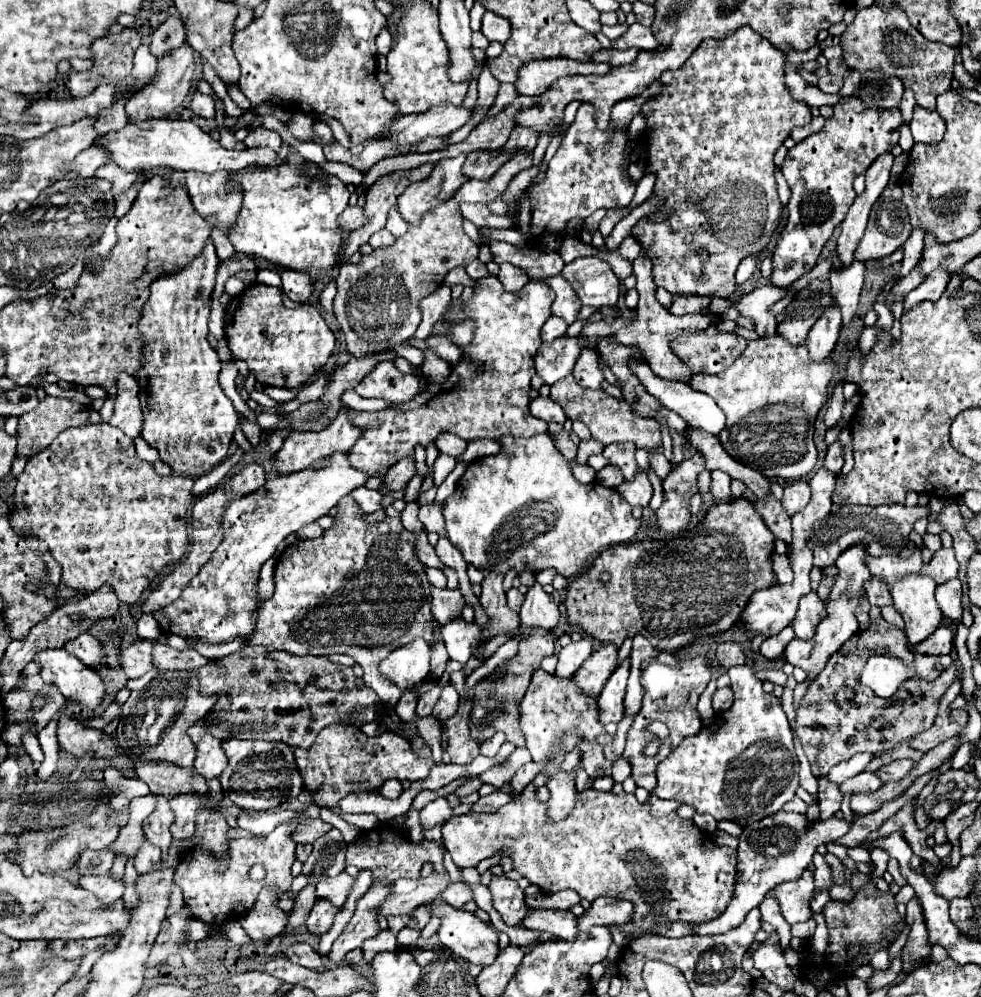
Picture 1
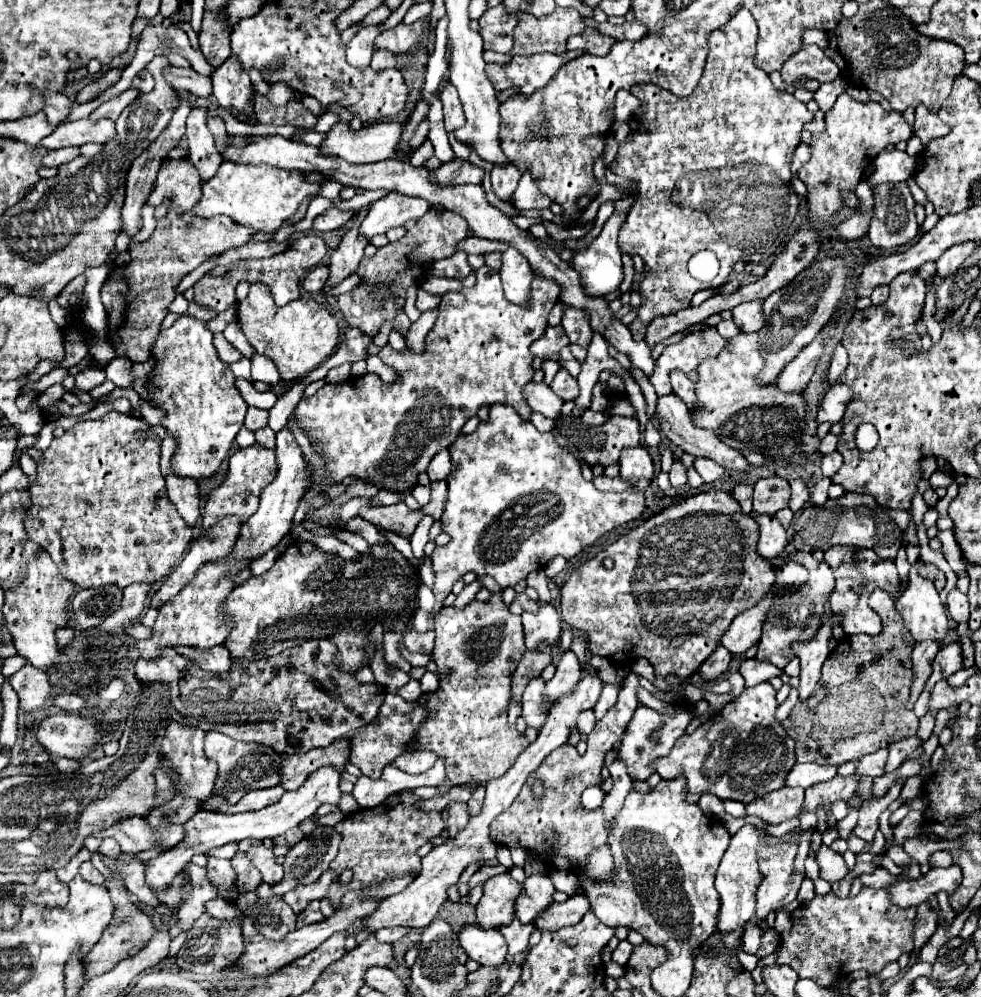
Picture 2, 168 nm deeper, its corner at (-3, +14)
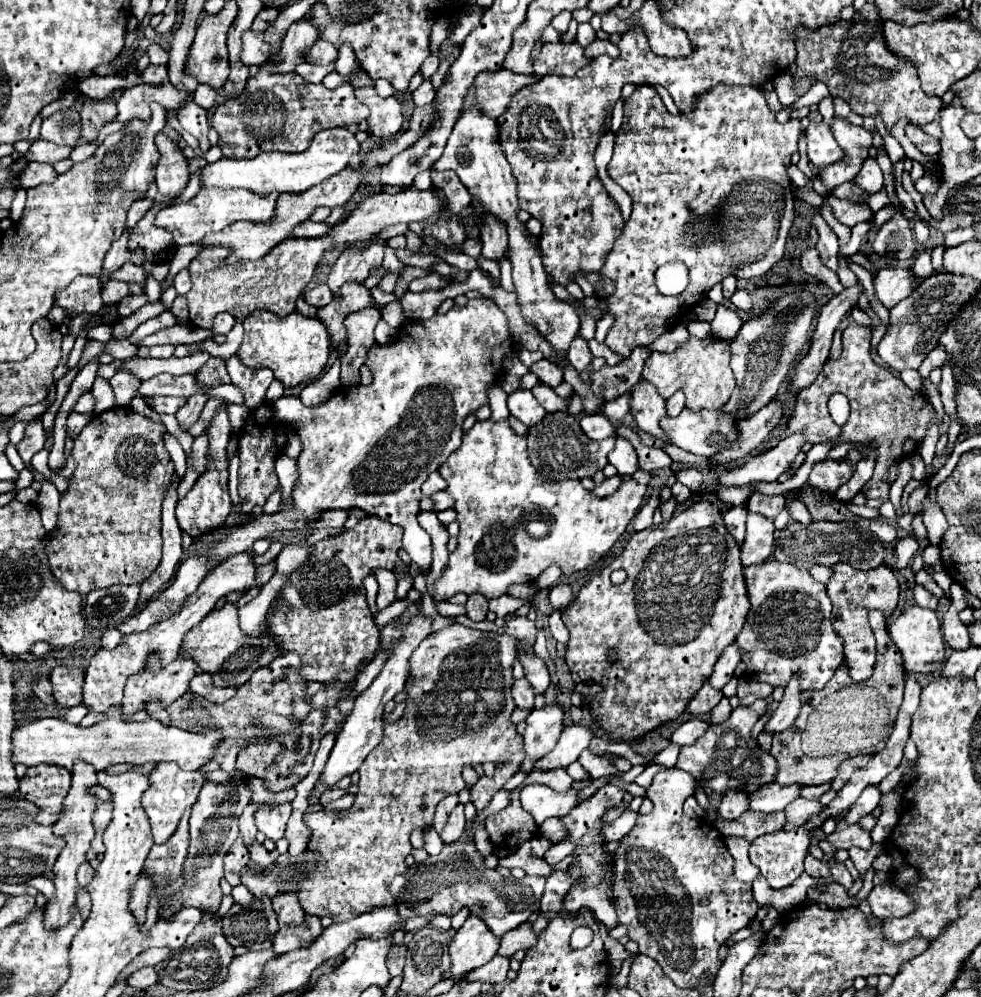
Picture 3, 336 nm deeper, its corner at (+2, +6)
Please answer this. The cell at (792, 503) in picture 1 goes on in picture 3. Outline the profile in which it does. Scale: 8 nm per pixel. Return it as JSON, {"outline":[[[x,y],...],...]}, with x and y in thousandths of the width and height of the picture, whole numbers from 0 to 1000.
{"outline":[[[808,501],[808,503],[804,505],[802,513],[806,515],[806,519],[808,519],[810,523],[814,523],[814,525],[819,525],[819,527],[827,525],[827,517],[825,517],[823,509],[819,507],[819,503],[814,503],[814,501]]]}

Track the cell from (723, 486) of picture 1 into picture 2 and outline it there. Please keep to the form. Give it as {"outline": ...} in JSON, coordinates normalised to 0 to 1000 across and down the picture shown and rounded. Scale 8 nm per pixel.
{"outline":[[[709,458],[709,460],[707,460],[707,470],[712,472],[712,476],[716,478],[718,484],[726,484],[726,482],[730,482],[732,478],[738,476],[738,470],[736,470],[734,466],[730,466],[728,462],[716,460],[716,458]]]}

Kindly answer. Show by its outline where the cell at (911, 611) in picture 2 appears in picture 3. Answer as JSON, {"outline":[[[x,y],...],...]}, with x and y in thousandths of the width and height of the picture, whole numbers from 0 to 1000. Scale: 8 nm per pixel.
{"outline":[[[929,607],[927,611],[923,611],[916,619],[910,619],[904,627],[904,633],[910,641],[910,645],[918,651],[920,655],[920,669],[927,675],[949,675],[955,673],[959,669],[959,665],[965,659],[965,647],[961,643],[961,635],[959,635],[959,623],[955,619],[953,613],[937,609],[937,607]]]}

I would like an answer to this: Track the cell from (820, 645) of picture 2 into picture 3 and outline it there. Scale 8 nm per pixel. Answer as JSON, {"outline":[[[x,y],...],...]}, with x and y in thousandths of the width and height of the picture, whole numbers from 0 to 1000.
{"outline":[[[810,675],[804,683],[804,687],[800,689],[800,697],[794,705],[794,709],[788,713],[784,725],[780,727],[782,733],[790,735],[790,733],[798,733],[798,731],[804,731],[810,721],[814,719],[814,711],[817,711],[817,689],[814,689],[814,683],[817,683],[817,677]]]}

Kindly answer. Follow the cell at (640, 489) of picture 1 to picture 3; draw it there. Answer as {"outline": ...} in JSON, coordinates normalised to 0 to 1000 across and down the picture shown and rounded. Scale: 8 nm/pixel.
{"outline":[[[631,438],[627,450],[621,454],[621,464],[631,472],[631,476],[643,476],[651,470],[649,454],[645,446],[635,438]]]}

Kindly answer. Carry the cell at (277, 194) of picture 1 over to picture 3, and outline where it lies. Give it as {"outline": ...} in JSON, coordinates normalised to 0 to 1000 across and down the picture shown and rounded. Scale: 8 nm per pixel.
{"outline":[[[207,188],[195,202],[182,206],[170,206],[162,212],[158,226],[170,230],[180,246],[195,246],[205,242],[215,232],[223,232],[240,222],[256,222],[256,224],[274,224],[280,216],[280,204],[284,194],[278,192],[270,198],[258,194],[254,190],[225,190],[225,188]]]}

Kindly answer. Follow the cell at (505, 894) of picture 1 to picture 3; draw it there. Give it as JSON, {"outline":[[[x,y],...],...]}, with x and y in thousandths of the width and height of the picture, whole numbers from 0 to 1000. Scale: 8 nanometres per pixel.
{"outline":[[[480,916],[458,948],[462,968],[454,980],[472,982],[476,974],[501,964],[501,960],[507,958],[509,946],[511,940],[507,940],[486,916]]]}

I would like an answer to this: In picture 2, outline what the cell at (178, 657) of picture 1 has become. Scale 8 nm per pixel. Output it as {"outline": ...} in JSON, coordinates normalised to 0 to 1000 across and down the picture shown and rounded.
{"outline":[[[179,649],[178,652],[186,659],[200,663],[200,667],[204,671],[216,673],[216,675],[228,675],[234,671],[234,655],[230,653],[230,649],[216,649],[208,655],[204,655],[202,651],[194,651],[194,649]]]}

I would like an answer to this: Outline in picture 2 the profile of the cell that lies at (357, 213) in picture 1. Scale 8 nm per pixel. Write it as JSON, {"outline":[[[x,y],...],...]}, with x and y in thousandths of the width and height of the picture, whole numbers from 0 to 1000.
{"outline":[[[332,210],[328,216],[324,216],[318,224],[318,228],[322,232],[340,232],[340,230],[347,230],[351,224],[355,224],[359,220],[359,212],[345,212],[345,210]]]}

